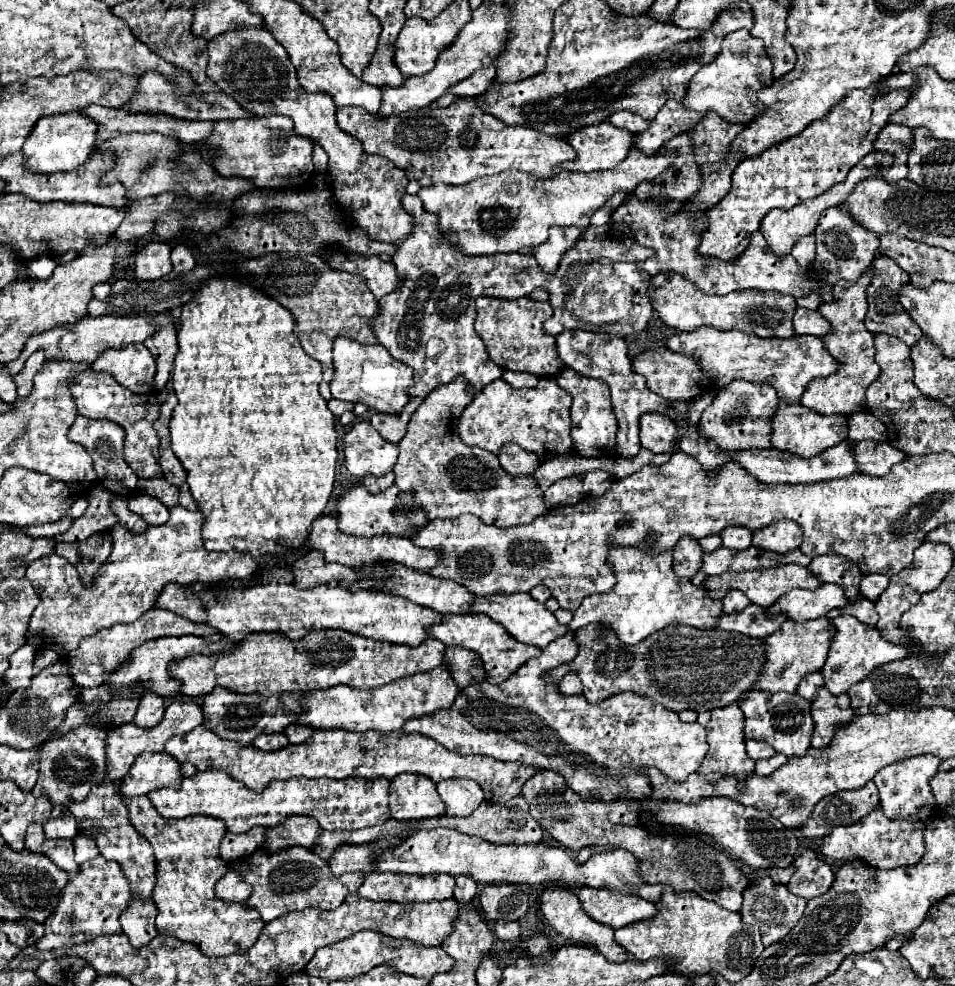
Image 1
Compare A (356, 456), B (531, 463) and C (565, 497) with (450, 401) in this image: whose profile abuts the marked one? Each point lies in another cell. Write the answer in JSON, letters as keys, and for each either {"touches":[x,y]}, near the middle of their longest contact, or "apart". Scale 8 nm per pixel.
{"A":{"touches":[397,456]},"B":{"touches":[508,472]},"C":{"touches":[545,499]}}

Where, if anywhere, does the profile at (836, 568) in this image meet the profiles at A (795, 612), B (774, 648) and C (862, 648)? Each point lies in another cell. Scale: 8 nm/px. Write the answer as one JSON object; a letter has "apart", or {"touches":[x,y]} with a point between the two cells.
{"A":{"touches":[840,585]},"B":"apart","C":"apart"}

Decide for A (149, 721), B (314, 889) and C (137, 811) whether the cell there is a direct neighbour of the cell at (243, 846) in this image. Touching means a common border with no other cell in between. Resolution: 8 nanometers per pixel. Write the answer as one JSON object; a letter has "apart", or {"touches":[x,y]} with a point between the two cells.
{"A":"apart","B":{"touches":[245,856]},"C":{"touches":[218,851]}}

